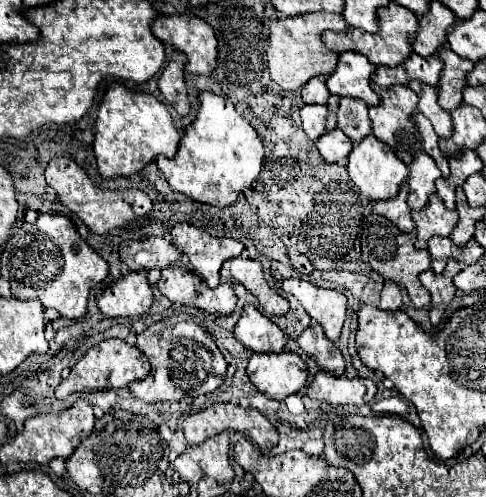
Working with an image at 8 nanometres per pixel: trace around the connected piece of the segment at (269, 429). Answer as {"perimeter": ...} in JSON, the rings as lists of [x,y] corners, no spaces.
{"perimeter":[[[219,402],[219,404],[213,404],[197,414],[191,414],[185,422],[183,422],[183,430],[185,430],[185,438],[189,444],[203,444],[207,438],[211,436],[217,436],[225,430],[235,430],[235,432],[245,432],[253,444],[257,444],[261,450],[269,450],[273,446],[277,446],[279,442],[279,432],[277,428],[259,412],[259,410],[253,410],[253,408],[241,408],[237,404],[231,404],[231,402]]]}

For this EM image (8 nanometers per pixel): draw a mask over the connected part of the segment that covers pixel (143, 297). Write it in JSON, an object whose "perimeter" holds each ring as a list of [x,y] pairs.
{"perimeter":[[[139,270],[139,272],[129,272],[125,276],[121,276],[119,280],[111,282],[105,288],[105,294],[101,294],[97,298],[97,306],[99,310],[107,316],[107,318],[137,318],[141,314],[145,314],[153,304],[153,288],[149,284],[147,278],[147,270]]]}

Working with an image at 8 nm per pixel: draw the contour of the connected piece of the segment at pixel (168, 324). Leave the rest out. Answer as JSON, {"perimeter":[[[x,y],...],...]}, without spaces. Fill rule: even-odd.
{"perimeter":[[[175,314],[155,322],[145,332],[137,334],[137,346],[151,362],[149,376],[131,384],[131,394],[141,400],[181,400],[185,396],[209,394],[223,384],[227,362],[205,324],[195,316]]]}

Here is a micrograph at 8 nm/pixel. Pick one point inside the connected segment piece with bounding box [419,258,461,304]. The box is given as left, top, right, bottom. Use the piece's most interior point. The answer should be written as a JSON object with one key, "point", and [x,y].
{"point":[441,286]}

